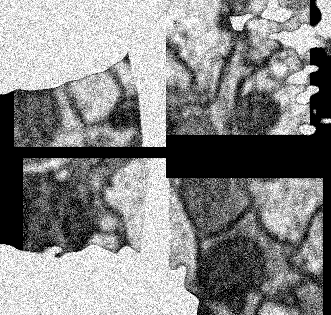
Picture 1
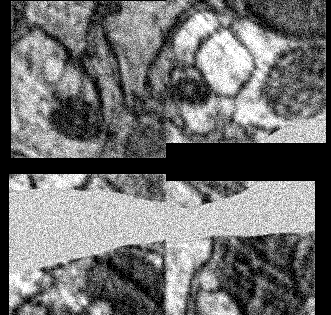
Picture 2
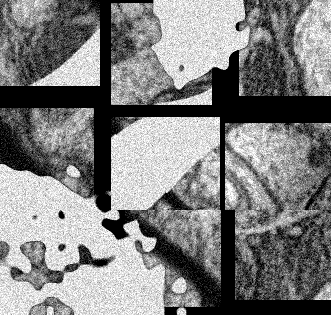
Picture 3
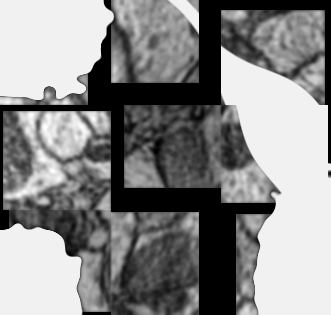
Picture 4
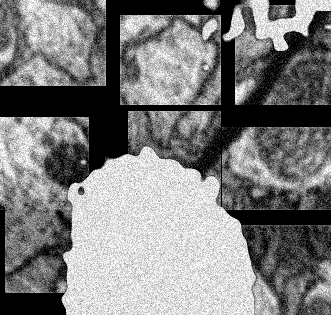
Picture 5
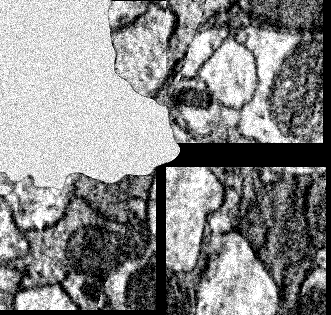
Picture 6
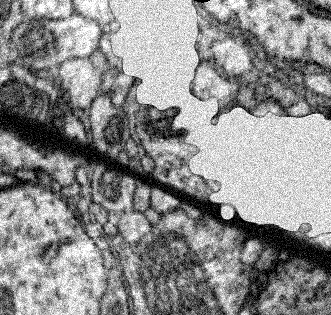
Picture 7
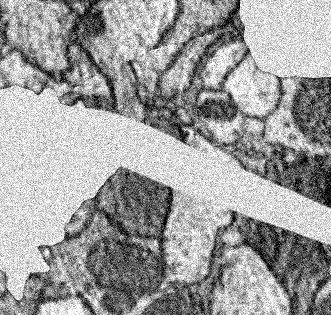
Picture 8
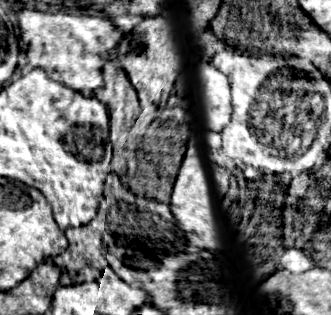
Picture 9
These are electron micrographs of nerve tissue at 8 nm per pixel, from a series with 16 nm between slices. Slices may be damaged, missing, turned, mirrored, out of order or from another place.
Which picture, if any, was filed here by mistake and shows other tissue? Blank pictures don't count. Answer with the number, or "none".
7

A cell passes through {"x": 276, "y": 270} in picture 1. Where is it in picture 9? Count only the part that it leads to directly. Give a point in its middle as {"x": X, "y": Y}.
{"x": 117, "y": 217}

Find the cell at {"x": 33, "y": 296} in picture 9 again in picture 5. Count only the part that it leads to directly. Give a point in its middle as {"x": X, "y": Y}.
{"x": 31, "y": 284}

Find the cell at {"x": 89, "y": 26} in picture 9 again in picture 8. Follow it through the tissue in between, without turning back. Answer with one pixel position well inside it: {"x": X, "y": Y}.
{"x": 42, "y": 27}

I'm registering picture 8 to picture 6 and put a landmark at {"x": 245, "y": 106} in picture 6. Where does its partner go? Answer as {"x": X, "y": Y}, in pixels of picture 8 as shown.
{"x": 269, "y": 115}

